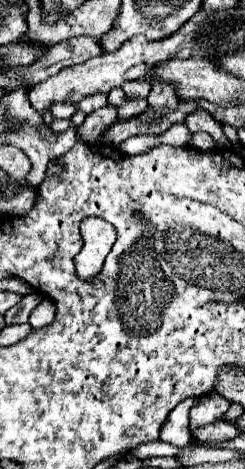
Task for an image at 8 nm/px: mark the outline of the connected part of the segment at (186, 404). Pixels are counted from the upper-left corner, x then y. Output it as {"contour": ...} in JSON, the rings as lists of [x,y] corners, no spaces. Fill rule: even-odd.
{"contour":[[[183,400],[181,404],[175,406],[175,410],[169,412],[165,424],[161,426],[161,440],[169,442],[173,446],[187,446],[191,442],[189,434],[189,410],[195,406],[197,400]]]}

